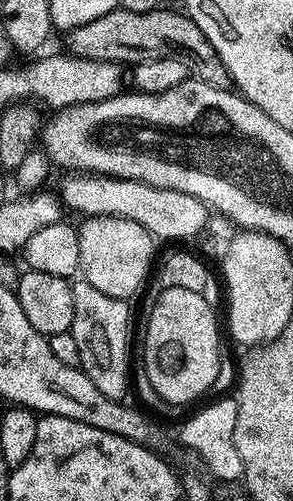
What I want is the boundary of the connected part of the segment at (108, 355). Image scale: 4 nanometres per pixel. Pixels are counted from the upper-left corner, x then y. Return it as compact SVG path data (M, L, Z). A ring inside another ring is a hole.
M84 281L73 283L73 296L75 297L75 317L73 318L73 336L79 345L79 361L81 370L91 381L95 381L95 389L109 399L118 401L126 397L125 390L131 387L131 362L129 363L129 306L123 299L107 297L107 293L99 293L95 285Z

